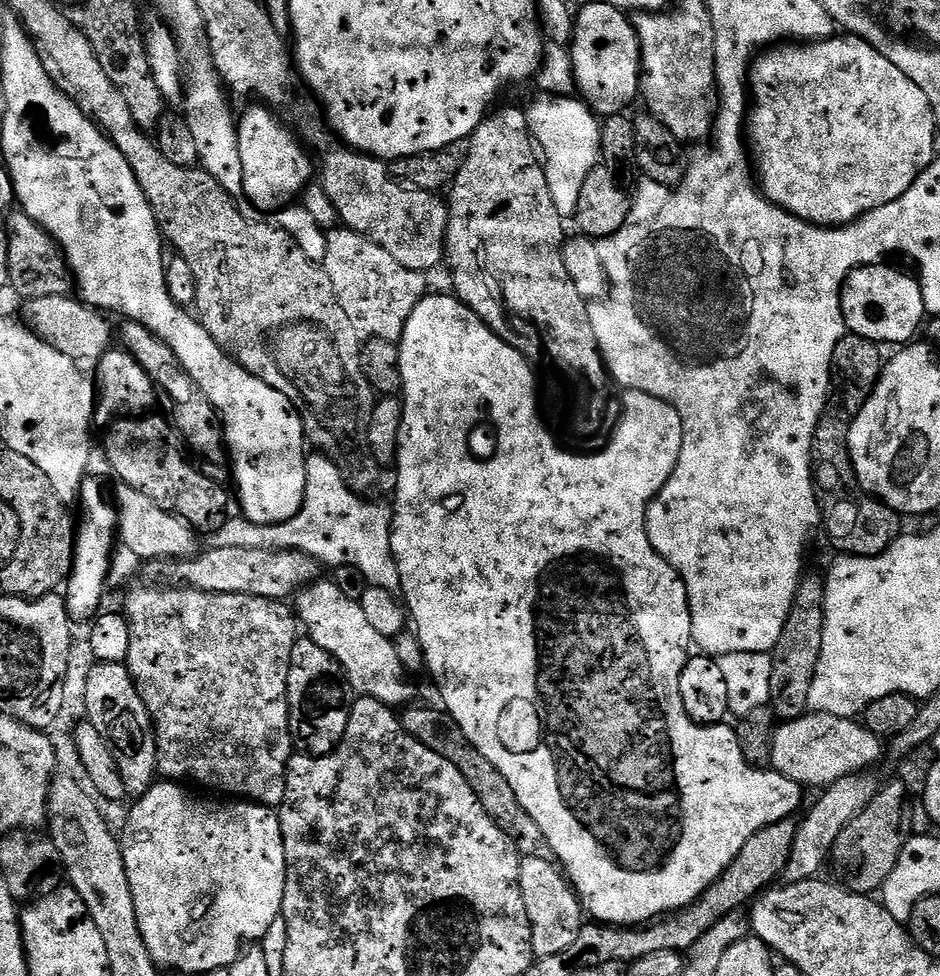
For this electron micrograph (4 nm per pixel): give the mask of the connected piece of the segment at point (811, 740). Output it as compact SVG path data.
M809 711L797 720L783 721L777 727L772 739L771 767L805 789L823 790L842 778L858 776L872 770L883 758L884 752L886 756L881 738L863 723L855 719L838 718L834 714Z

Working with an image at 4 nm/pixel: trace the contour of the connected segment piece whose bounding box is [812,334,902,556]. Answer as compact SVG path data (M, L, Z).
M845 334L840 339L832 359L834 378L838 389L831 393L831 397L840 400L840 408L836 408L836 412L832 412L832 416L828 416L828 420L818 422L812 442L815 456L819 463L819 470L821 471L821 491L818 493L818 499L822 513L822 528L823 531L828 531L828 540L837 548L835 551L845 556L877 556L885 552L902 535L902 517L900 513L894 511L893 508L886 507L876 497L869 496L858 482L856 471L852 465L852 455L848 449L848 441L844 439L844 416L848 416L848 412L844 412L844 408L848 408L848 404L852 404L852 394L854 392L856 392L856 396L860 396L860 392L864 392L868 388L868 384L874 388L879 384L880 374L884 371L886 363L885 357L880 357L880 352L881 349L877 345L861 336Z

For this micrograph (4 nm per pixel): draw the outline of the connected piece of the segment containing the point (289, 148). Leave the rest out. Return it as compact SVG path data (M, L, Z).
M267 106L252 107L256 108L250 109L244 117L239 117L237 127L238 148L242 156L242 177L245 182L245 194L248 196L249 202L255 204L262 213L268 214L273 210L291 205L295 201L292 199L296 195L297 199L313 183L314 160L309 149L298 139L297 133L287 123L284 125L280 121L283 119L273 109Z

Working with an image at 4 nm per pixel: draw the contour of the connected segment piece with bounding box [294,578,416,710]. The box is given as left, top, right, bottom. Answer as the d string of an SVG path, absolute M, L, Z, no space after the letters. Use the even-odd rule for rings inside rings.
M324 579L308 585L294 600L295 615L303 631L304 628L308 631L305 632L307 639L322 646L326 654L338 658L353 693L369 696L396 710L411 705L415 701L412 699L416 696L416 688L400 661L399 650L392 645L395 643L370 626L360 601L350 601L331 579Z

